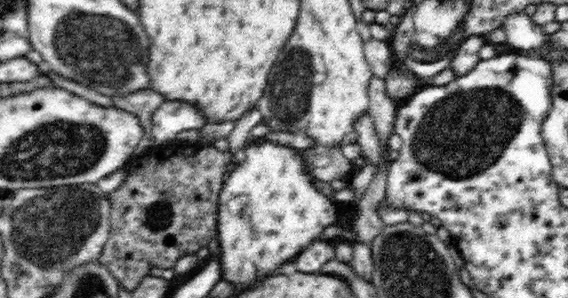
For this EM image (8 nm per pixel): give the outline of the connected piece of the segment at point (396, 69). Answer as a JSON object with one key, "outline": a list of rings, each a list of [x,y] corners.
{"outline":[[[394,60],[384,84],[386,84],[386,94],[390,100],[398,101],[408,99],[424,85],[428,85],[429,81],[430,77],[418,79],[412,71],[405,69],[403,65]]]}

